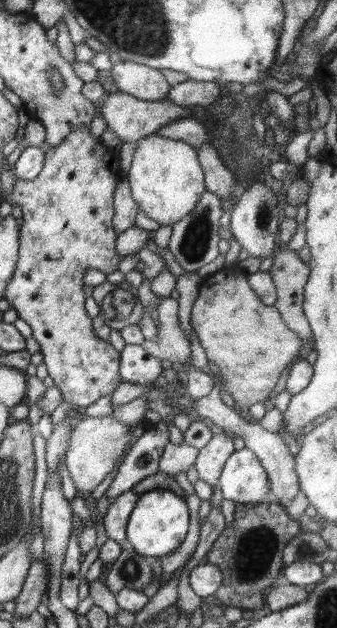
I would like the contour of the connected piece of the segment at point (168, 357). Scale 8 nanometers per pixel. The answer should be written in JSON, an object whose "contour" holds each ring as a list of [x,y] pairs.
{"contour":[[[144,278],[138,289],[135,289],[136,298],[145,309],[156,310],[160,329],[154,341],[144,340],[141,346],[154,357],[161,359],[165,364],[184,363],[191,361],[190,342],[180,326],[178,318],[178,303],[172,297],[159,298],[150,289],[151,282]]]}

